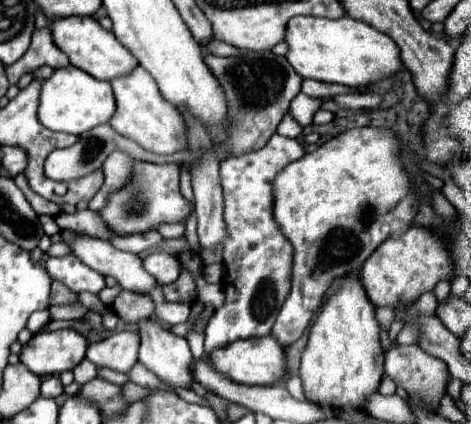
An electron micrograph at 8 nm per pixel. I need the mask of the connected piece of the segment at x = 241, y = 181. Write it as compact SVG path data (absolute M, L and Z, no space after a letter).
M275 133L263 149L221 161L219 173L221 173L221 183L223 183L223 199L225 199L223 217L225 217L225 227L227 227L227 239L223 241L225 275L221 283L223 283L223 291L227 299L225 299L225 305L217 309L215 315L207 323L207 329L205 329L207 353L213 353L215 349L227 347L241 339L251 339L251 337L261 337L261 335L271 333L277 313L285 301L285 293L289 293L289 261L293 259L293 247L285 241L283 233L277 229L277 223L273 221L273 181L277 177L277 171L301 159L303 155L305 155L305 147L301 141Z

